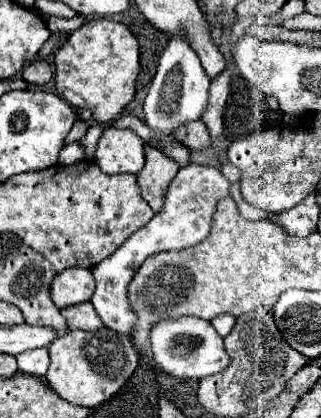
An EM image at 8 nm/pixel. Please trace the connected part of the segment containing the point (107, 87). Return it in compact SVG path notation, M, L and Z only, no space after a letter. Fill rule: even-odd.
M97 18L87 21L66 41L54 54L57 92L73 108L91 110L95 122L113 122L135 94L135 80L141 68L137 38L121 22Z

